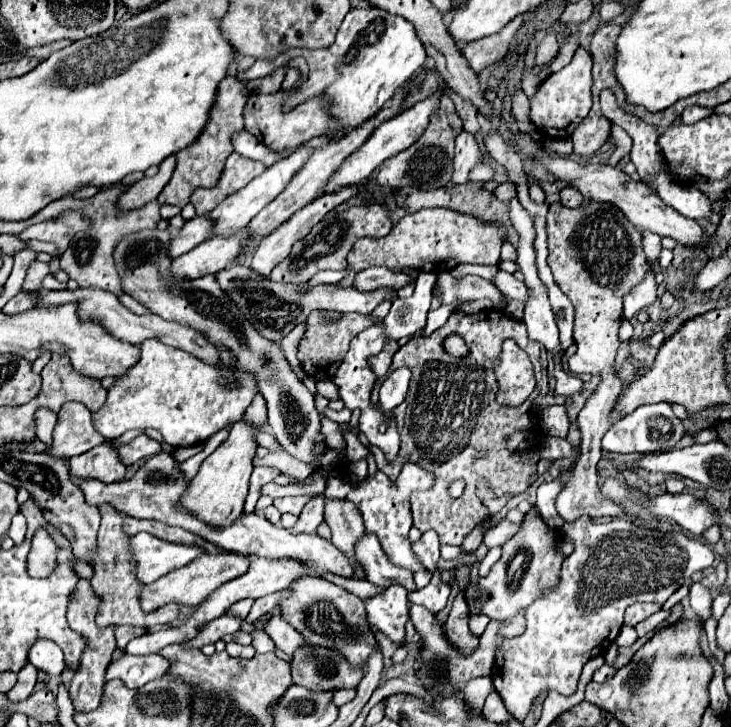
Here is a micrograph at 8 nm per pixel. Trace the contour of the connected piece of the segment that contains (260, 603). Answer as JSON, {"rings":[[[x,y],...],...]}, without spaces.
{"rings":[[[284,589],[275,593],[272,593],[270,595],[258,598],[249,614],[245,618],[245,621],[247,623],[253,624],[256,620],[258,620],[261,616],[265,615],[269,611],[271,611],[273,608],[276,607],[276,605],[282,600],[291,595],[291,591],[289,589]]]}

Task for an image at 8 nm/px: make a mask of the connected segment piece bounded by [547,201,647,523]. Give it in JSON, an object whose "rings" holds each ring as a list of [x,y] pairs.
{"rings":[[[585,201],[581,207],[567,209],[561,203],[549,205],[547,213],[547,241],[549,241],[549,267],[559,289],[571,299],[575,307],[575,329],[573,339],[581,353],[569,357],[571,371],[587,371],[599,375],[599,387],[585,401],[577,423],[581,429],[581,457],[575,461],[573,477],[567,479],[563,491],[557,497],[557,511],[563,521],[573,523],[581,515],[589,517],[617,517],[625,509],[615,503],[605,503],[597,499],[599,477],[595,471],[597,461],[601,459],[601,439],[605,431],[617,421],[613,413],[615,403],[623,391],[621,379],[615,369],[615,355],[621,345],[619,341],[619,323],[623,313],[623,297],[639,285],[647,275],[647,259],[641,247],[641,233],[635,225],[609,203]]]}

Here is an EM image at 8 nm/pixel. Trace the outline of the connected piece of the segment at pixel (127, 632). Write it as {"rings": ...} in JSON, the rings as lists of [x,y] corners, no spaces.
{"rings":[[[117,627],[115,629],[115,637],[117,637],[117,647],[119,649],[125,649],[125,645],[133,639],[133,637],[139,637],[143,635],[145,629],[139,629],[139,627]]]}

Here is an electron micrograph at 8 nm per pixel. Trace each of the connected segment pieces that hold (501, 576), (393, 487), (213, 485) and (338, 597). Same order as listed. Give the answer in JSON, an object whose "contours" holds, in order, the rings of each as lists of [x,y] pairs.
{"contours":[[[[533,505],[523,521],[519,531],[505,541],[501,551],[501,559],[491,567],[491,573],[479,581],[481,589],[487,593],[487,603],[483,607],[483,615],[505,621],[515,617],[517,613],[525,611],[537,597],[551,591],[559,583],[559,569],[563,563],[563,557],[555,553],[555,541],[559,539],[559,531],[553,531],[545,525],[541,519],[537,507]]],[[[407,461],[399,473],[397,481],[390,479],[381,471],[378,471],[375,476],[361,483],[357,489],[351,489],[347,499],[353,501],[361,515],[363,515],[363,523],[365,529],[375,533],[379,537],[379,543],[385,551],[385,555],[389,557],[389,561],[397,567],[405,567],[409,571],[425,571],[425,565],[419,561],[419,557],[413,553],[413,547],[409,543],[409,529],[411,529],[411,511],[409,511],[409,495],[413,491],[427,491],[435,485],[435,475],[429,473],[427,469],[419,467],[413,461]]],[[[245,419],[233,423],[229,437],[201,463],[199,473],[191,479],[185,495],[181,497],[181,503],[183,507],[187,507],[187,511],[213,527],[227,527],[227,523],[233,523],[233,519],[243,513],[249,477],[253,471],[253,457],[259,447],[255,435],[263,429],[267,429],[267,425],[255,427],[253,423],[245,423]]],[[[309,575],[297,579],[291,589],[293,595],[279,603],[283,609],[283,619],[291,623],[309,643],[341,653],[355,667],[365,665],[375,651],[381,651],[377,639],[369,629],[369,623],[365,619],[365,607],[359,597],[327,579]]]]}

